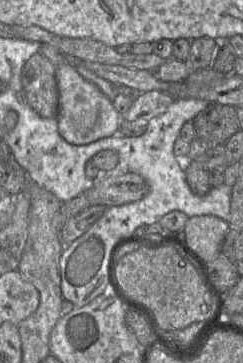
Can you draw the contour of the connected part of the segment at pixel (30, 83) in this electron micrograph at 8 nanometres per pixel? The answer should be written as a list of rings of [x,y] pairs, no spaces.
[[[40,52],[31,56],[22,68],[21,80],[25,98],[43,118],[56,118],[58,114],[56,71],[56,65]]]

